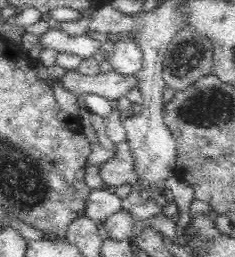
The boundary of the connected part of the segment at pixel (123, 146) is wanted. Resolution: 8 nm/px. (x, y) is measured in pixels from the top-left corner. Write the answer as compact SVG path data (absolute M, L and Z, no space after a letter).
M127 141L115 145L113 156L99 165L99 173L104 184L110 189L121 184L137 187L137 177L133 173L133 157Z

